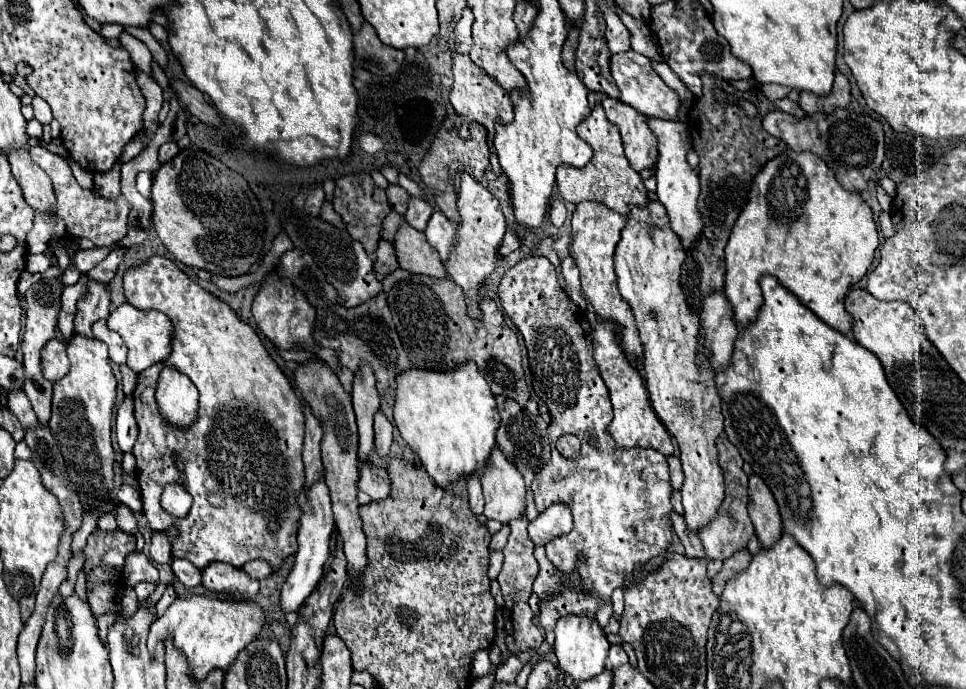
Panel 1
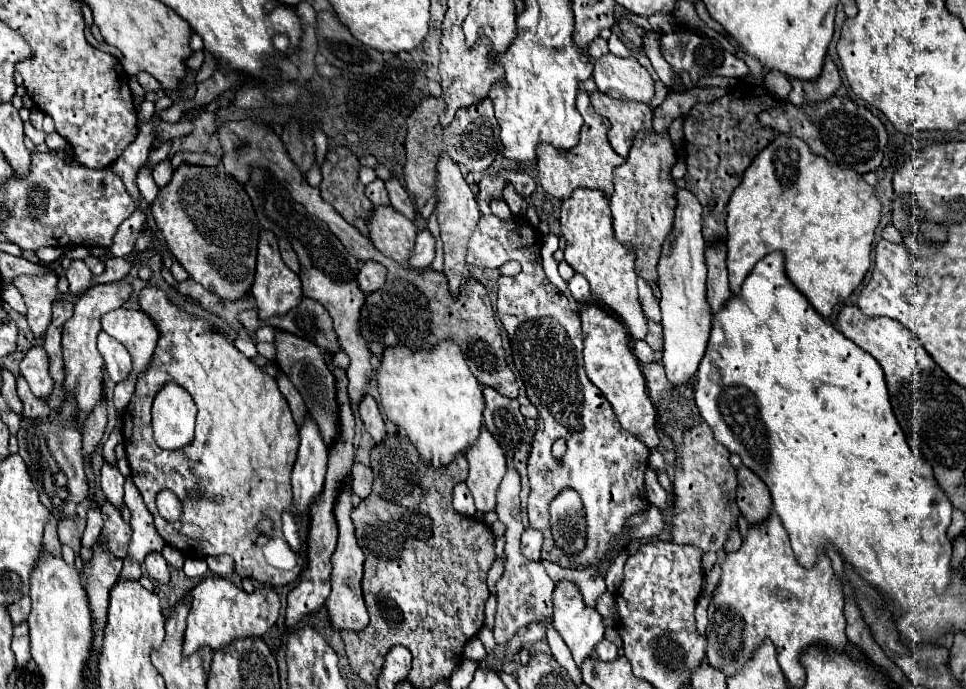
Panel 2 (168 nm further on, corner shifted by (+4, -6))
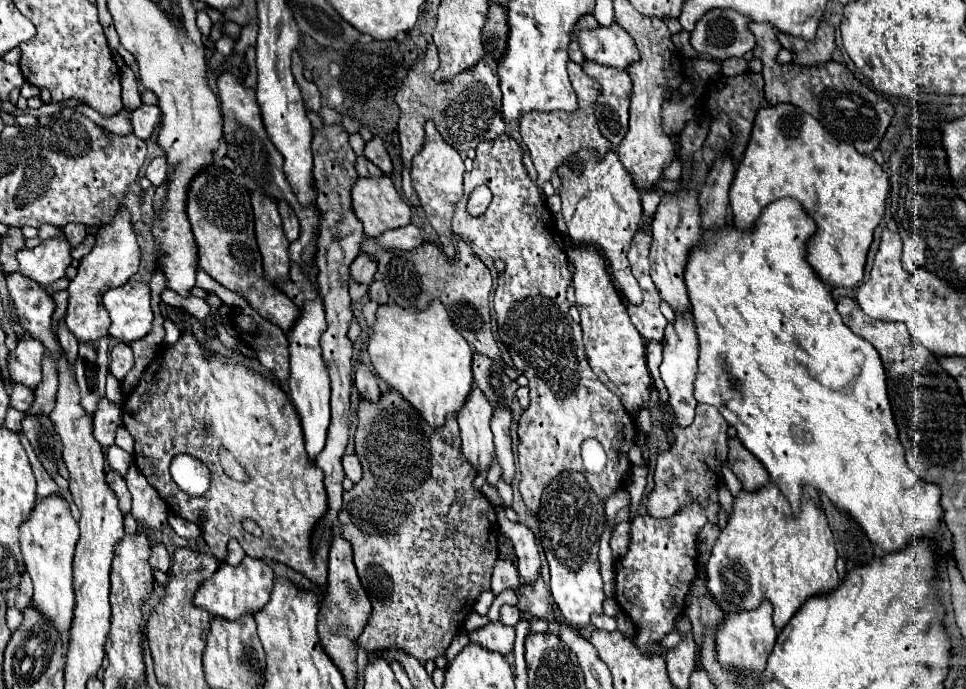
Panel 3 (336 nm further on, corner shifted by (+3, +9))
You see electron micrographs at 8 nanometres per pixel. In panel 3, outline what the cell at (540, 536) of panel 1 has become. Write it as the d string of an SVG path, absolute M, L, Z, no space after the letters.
M496 508L498 512L498 524L500 524L500 530L512 540L514 544L514 550L516 550L516 556L518 556L518 572L520 576L526 580L526 582L532 582L536 580L536 576L540 574L540 558L538 558L538 546L536 546L536 536L534 532L524 526L524 524L516 524L516 522L510 522L506 516L504 516L504 510Z

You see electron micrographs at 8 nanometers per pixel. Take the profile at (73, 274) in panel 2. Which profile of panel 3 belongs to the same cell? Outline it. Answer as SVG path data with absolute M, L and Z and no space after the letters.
M68 224L62 232L64 232L64 236L66 236L72 250L76 246L80 246L84 242L84 238L86 238L86 226L84 224Z

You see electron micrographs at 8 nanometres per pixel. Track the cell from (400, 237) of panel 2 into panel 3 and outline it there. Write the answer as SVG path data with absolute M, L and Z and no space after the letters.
M388 176L382 178L358 178L356 184L352 186L352 204L354 204L354 212L356 216L362 220L364 224L364 234L366 236L380 236L386 230L394 230L394 228L402 228L410 222L410 206L400 198L400 194L396 192L392 180Z

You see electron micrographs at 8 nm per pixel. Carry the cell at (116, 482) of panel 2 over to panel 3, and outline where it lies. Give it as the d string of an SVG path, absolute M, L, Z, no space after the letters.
M106 398L100 402L100 410L94 416L94 438L102 448L114 446L114 434L120 426L120 406L110 404Z

